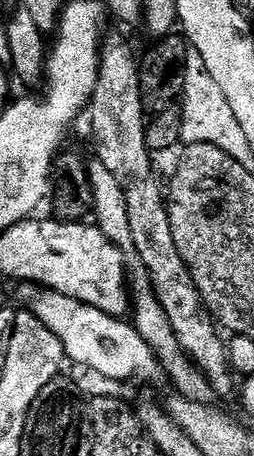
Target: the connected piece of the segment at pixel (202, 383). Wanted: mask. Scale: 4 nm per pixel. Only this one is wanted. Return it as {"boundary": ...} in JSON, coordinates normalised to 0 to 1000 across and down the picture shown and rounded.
{"boundary":[[[350,351],[343,368],[346,393],[358,401],[370,489],[425,524],[469,542],[472,555],[488,561],[520,711],[543,730],[559,735],[559,743],[571,743],[579,757],[606,770],[614,785],[626,789],[634,816],[665,827],[693,853],[685,857],[705,868],[764,882],[839,886],[854,877],[854,866],[835,844],[815,827],[728,779],[724,765],[701,752],[697,737],[685,735],[685,721],[669,715],[665,700],[654,697],[638,669],[622,664],[618,649],[606,647],[598,616],[587,612],[571,581],[543,559],[535,539],[528,539],[524,520],[512,515],[508,465],[496,463],[496,436],[476,410],[453,399],[449,384],[433,384],[433,375],[417,375],[417,366],[402,366],[394,353]]]}

